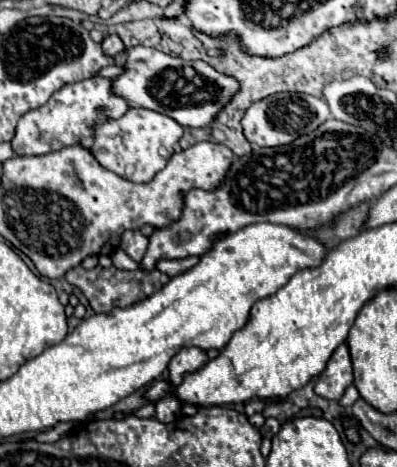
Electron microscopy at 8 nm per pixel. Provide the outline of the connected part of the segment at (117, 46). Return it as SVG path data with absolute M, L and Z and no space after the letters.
M107 36L103 42L101 42L101 48L103 48L103 54L107 56L117 56L119 52L123 52L123 42L119 40L119 36Z

